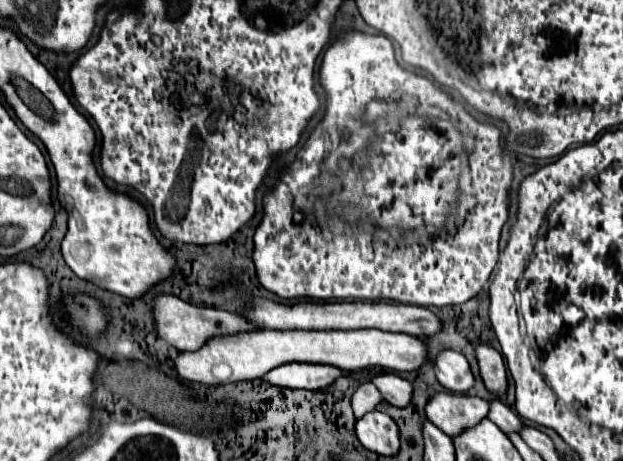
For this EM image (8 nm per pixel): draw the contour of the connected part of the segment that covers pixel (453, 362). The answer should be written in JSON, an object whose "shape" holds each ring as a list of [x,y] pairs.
{"shape":[[[441,350],[435,356],[433,370],[437,380],[451,392],[467,392],[473,386],[473,374],[467,358],[455,350]]]}

